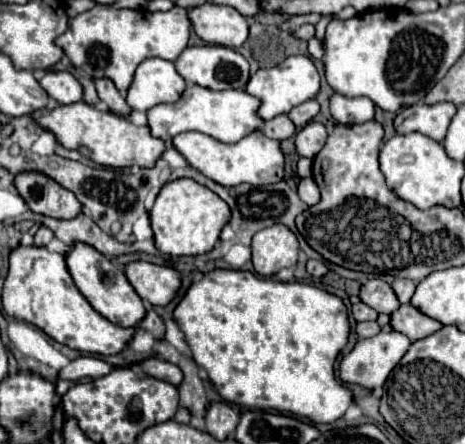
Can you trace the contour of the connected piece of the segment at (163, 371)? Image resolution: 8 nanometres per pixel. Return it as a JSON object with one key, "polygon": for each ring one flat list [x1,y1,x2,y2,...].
{"polygon":[[148,358,148,360,144,360,140,366,142,366,142,370,144,370,146,374,150,374,150,376,154,376,154,378,158,378,158,380,164,380,164,382,168,382,168,384,172,384,172,386,180,386,180,384,182,384,182,378,184,378,184,376,182,376,182,370,180,370,178,366,166,362,166,360]]}

